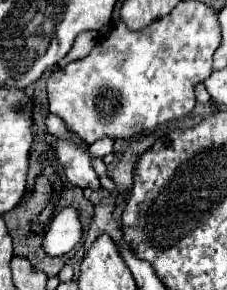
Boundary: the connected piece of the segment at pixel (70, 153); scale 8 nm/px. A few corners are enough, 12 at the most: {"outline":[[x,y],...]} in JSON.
{"outline":[[51,135],[55,151],[71,185],[101,189],[91,161],[113,151],[113,139],[87,147]]}

